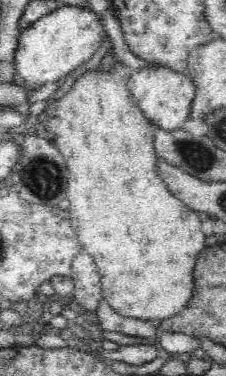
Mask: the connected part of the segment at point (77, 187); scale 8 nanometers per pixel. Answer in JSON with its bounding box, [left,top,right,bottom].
[35,62,206,321]

